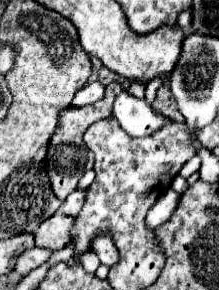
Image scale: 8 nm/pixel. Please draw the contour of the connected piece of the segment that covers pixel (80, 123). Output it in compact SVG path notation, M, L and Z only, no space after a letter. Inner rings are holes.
M112 82L106 86L106 96L102 100L98 100L92 106L84 106L84 108L66 108L64 112L60 112L60 120L58 120L58 128L50 140L50 148L48 148L48 156L46 156L46 172L50 178L50 186L52 192L56 194L56 198L60 202L66 200L66 196L78 186L78 180L84 176L86 170L90 170L94 166L94 154L92 150L84 148L84 132L88 130L90 124L94 124L96 120L102 118L110 118L112 116L112 104L116 100L116 96L122 92L122 84L120 82Z

